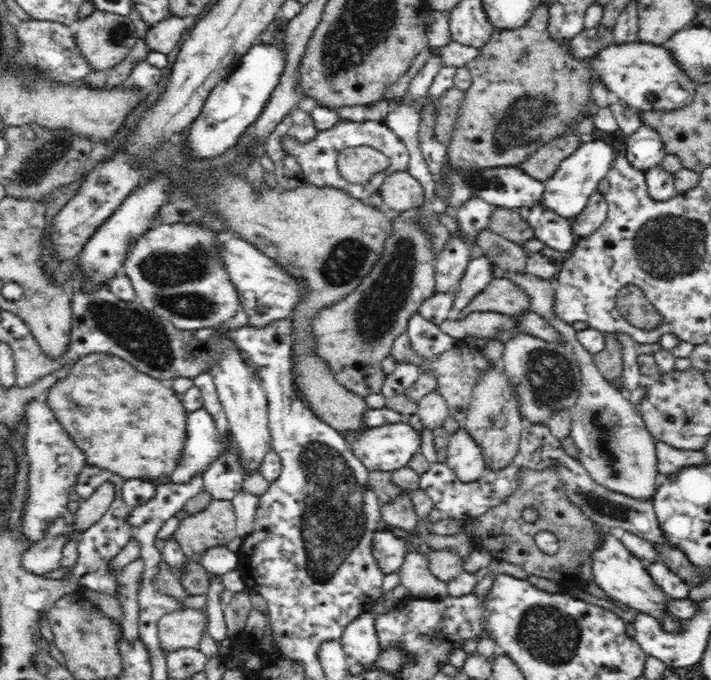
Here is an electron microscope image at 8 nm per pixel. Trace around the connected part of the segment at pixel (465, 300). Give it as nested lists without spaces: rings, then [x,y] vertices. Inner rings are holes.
[[[474,256],[466,266],[464,276],[455,289],[457,298],[452,305],[451,314],[454,316],[459,313],[471,302],[474,296],[488,286],[493,278],[491,262],[485,256]]]

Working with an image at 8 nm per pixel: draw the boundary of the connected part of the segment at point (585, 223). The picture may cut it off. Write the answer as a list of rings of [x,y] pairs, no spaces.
[[[596,192],[590,196],[582,213],[572,220],[573,233],[577,238],[591,236],[606,222],[608,205],[604,194]]]

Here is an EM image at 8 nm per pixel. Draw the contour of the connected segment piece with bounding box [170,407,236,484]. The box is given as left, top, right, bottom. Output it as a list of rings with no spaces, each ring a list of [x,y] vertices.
[[[204,407],[187,413],[186,429],[187,439],[180,460],[170,474],[171,482],[178,484],[186,484],[194,474],[203,474],[224,450],[236,453],[230,445],[230,438],[221,438],[214,417]]]

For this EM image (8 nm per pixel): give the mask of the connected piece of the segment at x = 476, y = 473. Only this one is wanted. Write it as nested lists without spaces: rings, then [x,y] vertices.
[[[463,425],[455,434],[449,436],[445,463],[454,471],[460,482],[474,482],[474,480],[480,478],[486,472],[487,468],[487,462],[483,457],[483,450],[476,443],[476,440],[468,435],[468,431],[466,431]]]

